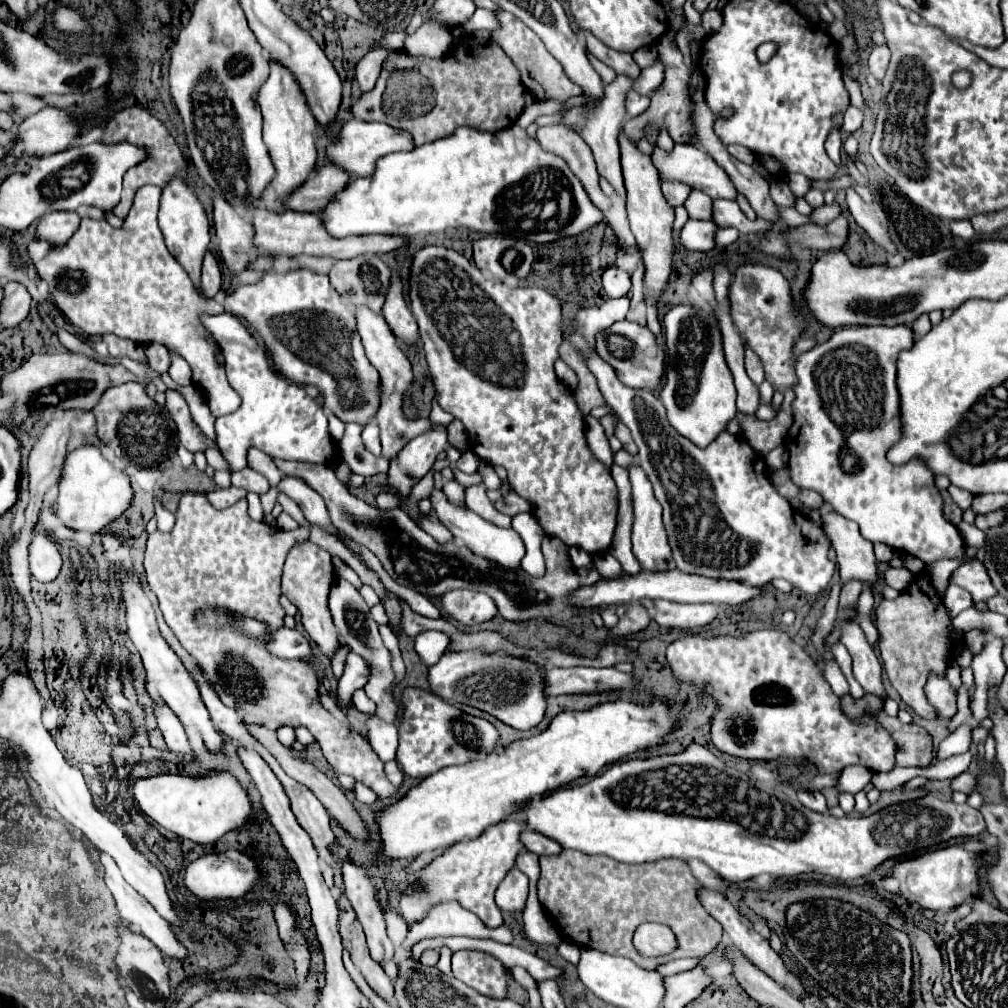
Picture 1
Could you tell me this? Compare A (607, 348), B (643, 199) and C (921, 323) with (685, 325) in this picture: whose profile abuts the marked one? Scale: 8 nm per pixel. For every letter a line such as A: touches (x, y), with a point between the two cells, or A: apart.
A: touches (665, 359)
B: touches (662, 329)
C: apart

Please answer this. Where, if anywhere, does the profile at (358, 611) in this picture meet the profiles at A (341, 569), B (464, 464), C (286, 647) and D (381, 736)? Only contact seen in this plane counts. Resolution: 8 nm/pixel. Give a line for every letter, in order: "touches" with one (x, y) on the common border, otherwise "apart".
A: touches (347, 581)
B: apart
C: apart
D: touches (383, 721)

